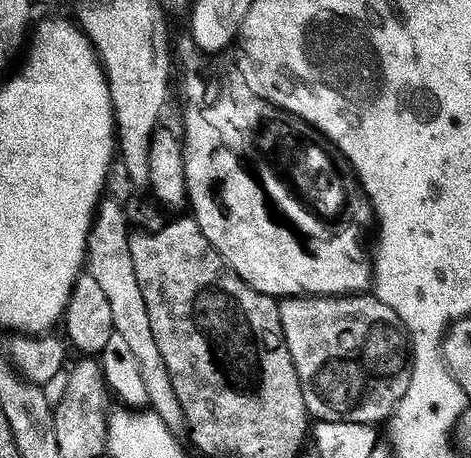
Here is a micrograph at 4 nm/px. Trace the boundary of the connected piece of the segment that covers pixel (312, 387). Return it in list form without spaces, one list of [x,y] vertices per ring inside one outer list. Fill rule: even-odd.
[[[375,294],[345,296],[290,296],[279,301],[282,334],[298,370],[302,398],[309,417],[330,422],[358,422],[373,426],[387,421],[398,399],[392,389],[406,368],[410,356],[408,337],[398,314]]]

